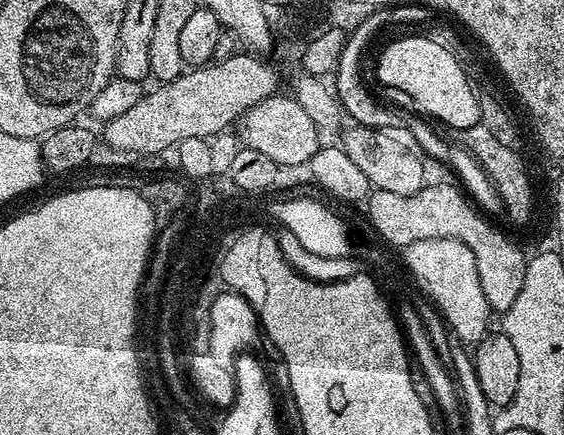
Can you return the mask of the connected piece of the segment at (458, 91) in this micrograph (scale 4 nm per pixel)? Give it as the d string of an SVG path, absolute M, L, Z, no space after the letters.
M434 37L428 38L399 38L396 42L391 42L379 54L379 78L387 86L392 86L395 90L400 90L407 98L412 98L420 106L424 115L436 118L439 122L444 122L447 126L452 126L455 132L480 125L479 105L475 99L473 82L467 79L467 74L463 71L464 63L455 58L444 47L435 42Z

